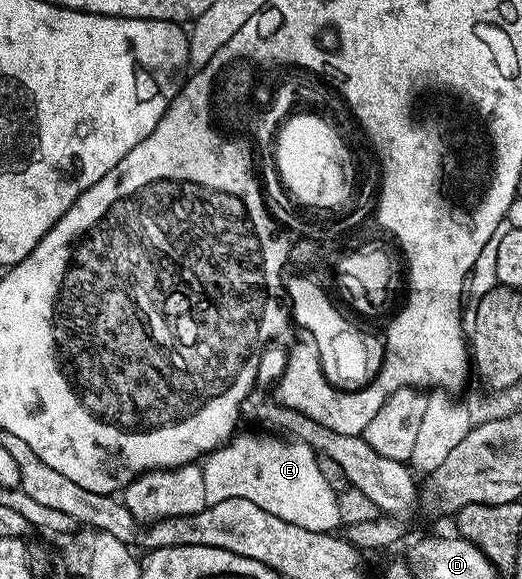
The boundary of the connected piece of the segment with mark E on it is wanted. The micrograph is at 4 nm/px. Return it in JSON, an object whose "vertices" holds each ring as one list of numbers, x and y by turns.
{"vertices":[[242,436,231,439,229,442,221,445,205,457,202,464,202,473,204,474,204,498,206,503,210,503,211,500,217,502,224,502,224,498,248,498,252,502,256,502,256,506,260,506,264,510,268,510,268,514,276,514,276,518,284,518,284,522,292,522,292,526,304,526,304,530,312,530,313,532,328,532,333,533,340,525,340,510,336,506,338,501,338,493,332,490,332,487,328,486,327,479,320,474,320,468,317,465,318,456,313,460,310,460,310,454,312,452,306,444,274,444,269,438,263,438,261,440,258,436]]}

